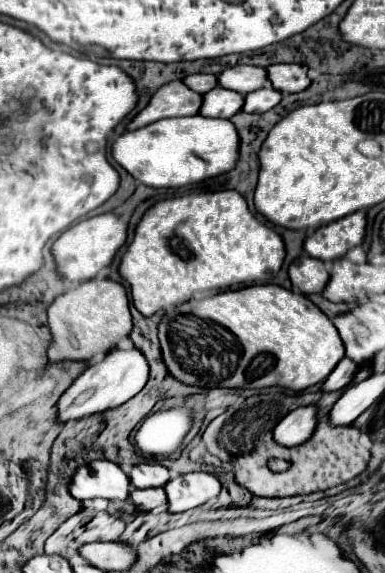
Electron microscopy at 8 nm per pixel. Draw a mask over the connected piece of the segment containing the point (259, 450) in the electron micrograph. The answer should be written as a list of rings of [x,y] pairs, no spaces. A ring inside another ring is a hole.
[[[261,392],[247,398],[237,412],[223,412],[217,416],[203,432],[203,442],[207,450],[217,456],[221,462],[231,464],[233,478],[239,486],[249,490],[253,496],[265,498],[279,498],[279,496],[295,496],[295,494],[309,494],[327,490],[331,486],[343,484],[355,476],[359,476],[369,464],[369,450],[361,448],[359,444],[359,430],[353,426],[333,426],[329,422],[329,408],[333,402],[343,394],[337,392],[301,392],[297,396],[289,396],[283,392]],[[325,400],[333,400],[327,404]],[[303,404],[317,404],[319,406],[319,426],[305,444],[295,448],[283,448],[273,442],[271,428],[277,420],[281,420],[291,410]],[[269,458],[285,458],[291,462],[291,468],[285,472],[271,472],[267,468]]]

